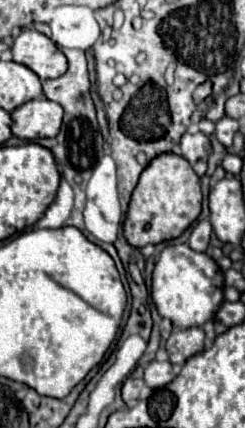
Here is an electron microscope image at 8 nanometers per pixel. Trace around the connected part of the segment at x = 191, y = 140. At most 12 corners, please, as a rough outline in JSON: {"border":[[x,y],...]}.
{"border":[[185,133],[183,157],[189,163],[207,161],[213,153],[207,135]]}

